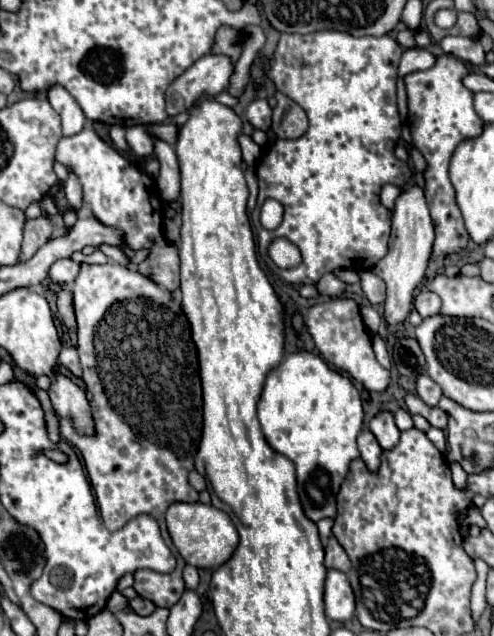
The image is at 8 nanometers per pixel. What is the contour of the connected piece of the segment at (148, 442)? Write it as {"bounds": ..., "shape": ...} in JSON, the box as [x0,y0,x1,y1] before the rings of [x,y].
{"bounds":[59,264,203,608],"shape":[[[81,264],[81,272],[75,280],[75,284],[71,286],[71,292],[73,292],[73,306],[75,306],[75,316],[77,316],[77,334],[79,334],[79,346],[77,346],[77,352],[79,352],[79,360],[81,360],[81,366],[83,366],[83,382],[87,386],[87,390],[93,394],[91,398],[91,408],[93,408],[93,418],[95,418],[95,436],[77,436],[77,432],[73,430],[73,424],[71,422],[65,422],[65,420],[59,420],[59,432],[61,432],[61,438],[75,444],[79,450],[81,450],[81,456],[85,460],[85,468],[87,468],[87,474],[89,474],[89,480],[91,480],[91,486],[95,490],[95,498],[99,494],[99,514],[103,518],[103,524],[109,528],[109,530],[121,530],[127,522],[131,522],[135,516],[141,516],[141,514],[149,514],[157,520],[159,528],[161,528],[161,534],[165,538],[165,544],[171,548],[171,552],[175,554],[177,558],[177,568],[169,574],[161,574],[161,572],[153,572],[153,570],[137,570],[135,572],[135,584],[133,588],[137,590],[137,594],[141,598],[147,598],[147,600],[153,600],[157,606],[163,606],[163,608],[171,608],[173,604],[179,602],[183,590],[185,590],[185,584],[183,584],[183,566],[185,566],[185,560],[181,558],[181,554],[175,550],[167,530],[165,530],[165,510],[169,504],[173,502],[197,502],[199,500],[199,494],[193,486],[189,486],[187,482],[187,474],[193,470],[193,458],[195,458],[195,452],[197,452],[197,446],[199,446],[199,440],[201,440],[201,426],[203,426],[203,414],[201,414],[201,380],[199,380],[199,364],[197,364],[197,350],[195,350],[195,344],[191,340],[191,332],[189,332],[189,324],[187,324],[187,318],[183,316],[183,310],[179,306],[179,302],[173,300],[173,296],[165,290],[165,288],[159,288],[159,284],[147,280],[147,276],[139,274],[139,272],[133,272],[133,270],[127,270],[125,266],[119,266],[119,264]]]}

